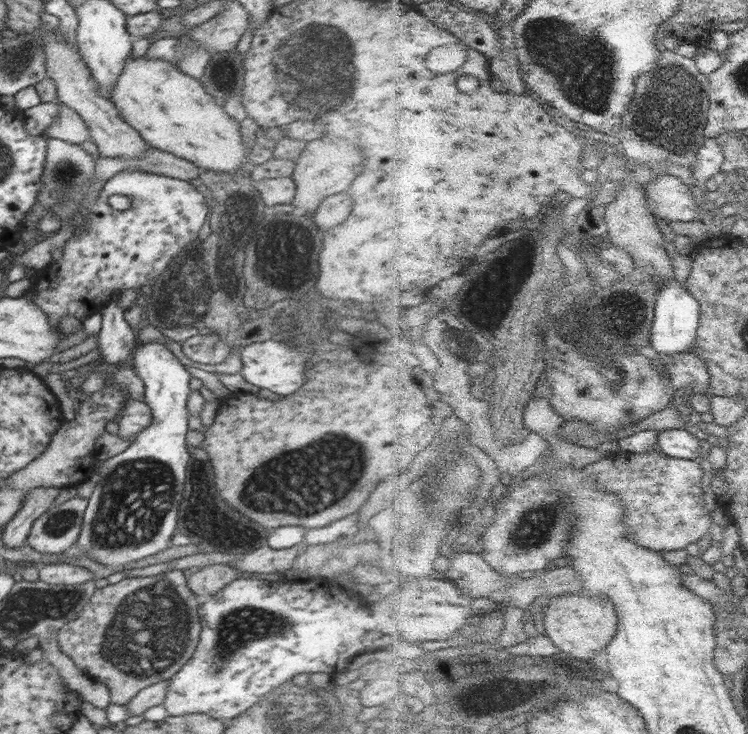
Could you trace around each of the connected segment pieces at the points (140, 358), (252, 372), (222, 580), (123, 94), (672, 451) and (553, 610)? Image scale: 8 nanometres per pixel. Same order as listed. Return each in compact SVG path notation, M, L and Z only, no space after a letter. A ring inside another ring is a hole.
M139 342L133 350L133 362L136 375L144 382L144 400L153 414L153 421L148 428L130 437L132 444L128 449L102 461L98 473L101 481L88 499L80 536L76 542L87 552L88 558L112 568L123 567L131 562L140 563L171 545L171 538L178 524L178 513L190 460L190 454L186 449L186 432L189 430L186 402L190 396L190 374L162 342Z
M267 340L266 342L255 342L250 346L243 346L241 350L241 375L246 382L272 390L276 394L288 396L296 392L304 380L306 380L306 362L310 359L310 354L302 352L299 348L292 348L287 344L282 344L280 340Z
M211 565L201 568L198 573L189 572L187 584L196 596L200 596L202 593L214 596L225 591L230 582L240 576L241 573L230 565Z
M149 54L138 58L128 57L112 90L111 101L118 109L122 121L136 129L150 147L188 160L200 170L234 173L236 170L253 168L248 164L252 148L247 147L240 135L241 124L226 114L223 106L206 92L199 80L187 76L171 62L150 57Z
M667 429L659 433L658 447L674 458L698 460L702 452L702 440L686 429Z
M584 592L550 598L545 616L546 635L562 651L581 660L598 660L599 654L613 643L618 635L618 611L610 597L590 596Z

